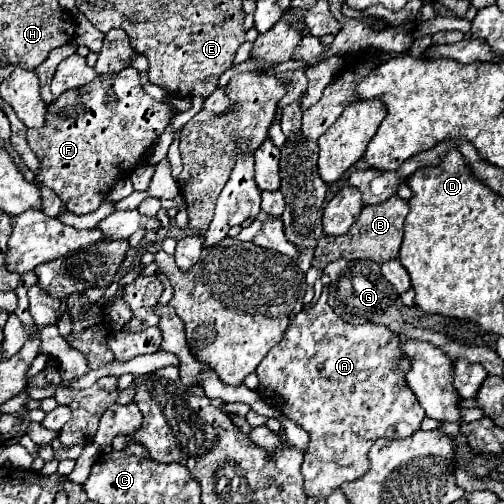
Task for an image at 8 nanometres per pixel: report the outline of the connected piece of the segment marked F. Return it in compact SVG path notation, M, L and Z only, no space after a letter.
M130 66L118 74L96 76L96 80L92 80L90 84L66 90L48 106L46 124L42 128L26 130L28 144L40 162L36 184L52 188L72 214L92 212L100 206L104 196L118 180L130 176L130 170L142 160L142 154L146 154L150 146L158 140L168 122L170 110L142 90L138 70Z

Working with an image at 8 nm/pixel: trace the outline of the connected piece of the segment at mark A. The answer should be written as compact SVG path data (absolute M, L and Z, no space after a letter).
M324 294L316 304L304 306L294 316L294 322L288 326L284 338L264 356L256 374L260 378L260 394L310 434L310 446L304 452L302 462L306 494L318 500L326 498L330 490L364 474L368 470L366 454L376 438L404 438L420 430L420 422L426 414L406 384L410 368L412 360L404 356L398 338L388 330L388 326L374 322L360 326L348 324L328 306Z

